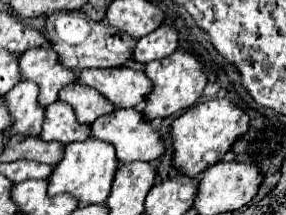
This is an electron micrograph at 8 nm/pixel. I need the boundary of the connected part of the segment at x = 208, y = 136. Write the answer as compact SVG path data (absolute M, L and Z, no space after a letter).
M206 100L184 110L170 124L170 140L174 148L172 168L176 168L180 174L196 178L200 172L216 164L230 150L230 144L238 136L242 136L242 132L246 132L248 122L248 114L228 100Z

